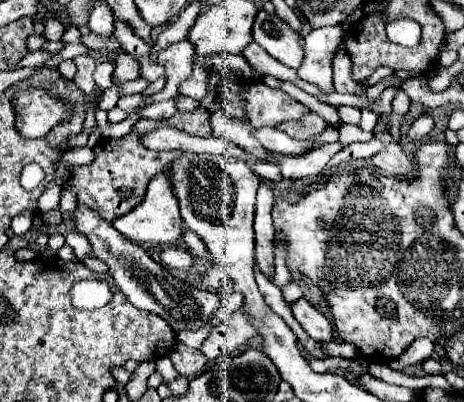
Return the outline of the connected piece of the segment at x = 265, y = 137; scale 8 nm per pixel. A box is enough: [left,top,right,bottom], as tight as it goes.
[253,127,339,157]

